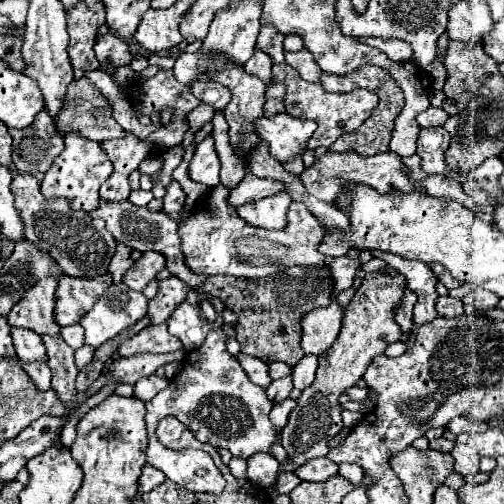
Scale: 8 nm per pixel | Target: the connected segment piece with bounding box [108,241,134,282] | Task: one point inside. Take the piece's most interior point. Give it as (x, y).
(122, 260)

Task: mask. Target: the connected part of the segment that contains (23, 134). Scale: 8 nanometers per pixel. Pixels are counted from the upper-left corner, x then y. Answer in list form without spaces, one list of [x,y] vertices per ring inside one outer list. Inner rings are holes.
[[[46,110],[24,130],[8,130],[12,136],[12,162],[20,174],[44,174],[64,148],[64,138],[54,132]]]

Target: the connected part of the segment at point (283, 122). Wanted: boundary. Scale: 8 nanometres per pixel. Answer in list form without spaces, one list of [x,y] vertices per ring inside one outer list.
[[[282,112],[270,118],[258,118],[254,122],[254,130],[262,140],[268,142],[270,154],[278,162],[288,162],[296,154],[304,152],[306,140],[316,130],[316,124],[310,120],[294,120]]]

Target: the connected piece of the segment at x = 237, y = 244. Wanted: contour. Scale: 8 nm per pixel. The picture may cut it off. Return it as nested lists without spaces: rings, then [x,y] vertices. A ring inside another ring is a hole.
[[[218,184],[202,202],[196,204],[194,212],[178,224],[180,248],[190,272],[202,276],[232,274],[256,280],[294,264],[324,264],[324,256],[318,252],[318,240],[322,240],[322,226],[302,202],[290,204],[288,224],[282,230],[260,230],[248,228],[248,224],[242,224],[242,220],[238,220],[234,206],[228,204],[228,194],[230,192],[222,184]]]

